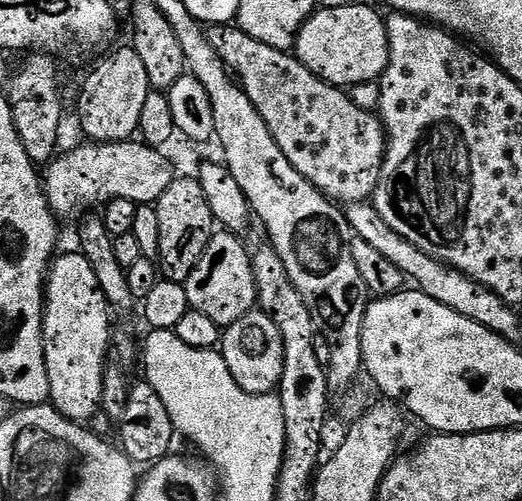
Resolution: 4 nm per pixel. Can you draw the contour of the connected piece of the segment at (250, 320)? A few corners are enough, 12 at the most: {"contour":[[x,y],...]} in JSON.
{"contour":[[255,309],[220,350],[244,393],[277,392],[284,337]]}

